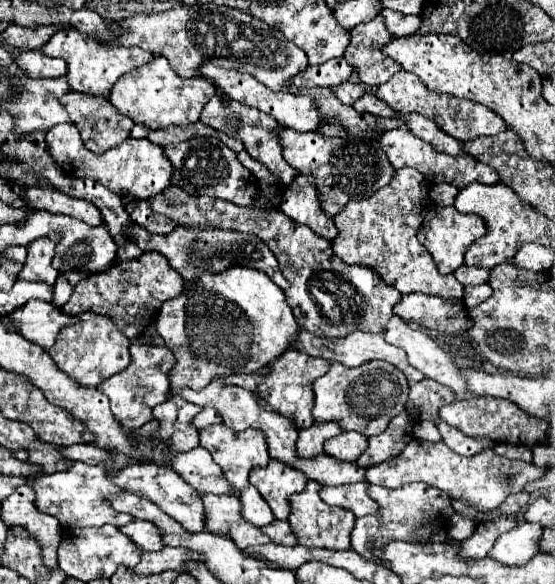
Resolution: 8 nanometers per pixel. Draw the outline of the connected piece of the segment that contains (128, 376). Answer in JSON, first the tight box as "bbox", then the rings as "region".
{"bbox":[98,342,176,428],"region":[[[134,342],[130,346],[132,362],[128,368],[124,368],[120,374],[114,374],[112,378],[104,380],[98,390],[110,398],[110,408],[116,420],[120,420],[126,428],[136,428],[146,424],[152,418],[152,408],[156,404],[162,404],[168,400],[170,392],[170,372],[176,364],[174,354],[166,346],[148,346]]]}

